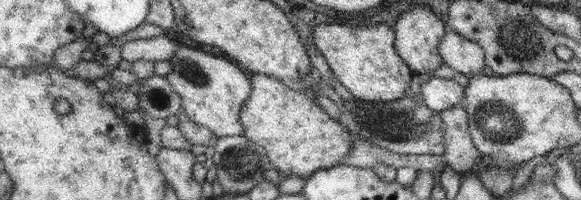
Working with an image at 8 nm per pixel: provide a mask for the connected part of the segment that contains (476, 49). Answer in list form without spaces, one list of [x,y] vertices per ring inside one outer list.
[[[457,31],[446,32],[439,44],[442,62],[468,78],[483,74],[486,56],[483,48],[463,38]]]

